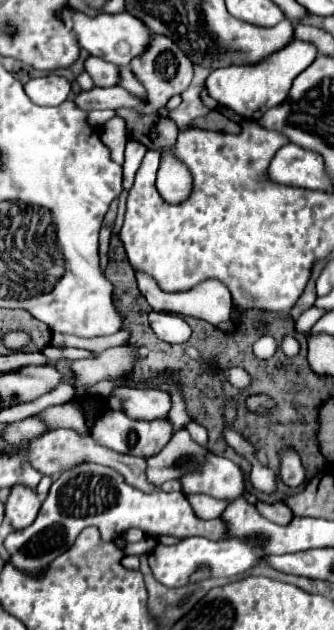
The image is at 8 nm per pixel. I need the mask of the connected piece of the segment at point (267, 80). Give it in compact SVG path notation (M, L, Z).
M295 39L289 49L281 49L281 53L277 53L277 57L269 57L265 65L249 65L249 69L215 69L207 77L207 91L219 105L233 109L241 117L261 119L265 111L281 105L287 99L293 79L305 71L315 57L317 49L311 43Z

